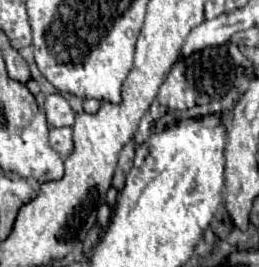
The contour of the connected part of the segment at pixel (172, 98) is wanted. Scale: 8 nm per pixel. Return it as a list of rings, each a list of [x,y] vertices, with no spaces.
[[[207,48],[199,54],[189,56],[187,60],[177,60],[175,66],[171,68],[167,80],[163,82],[157,100],[167,106],[167,108],[175,108],[175,110],[189,110],[193,106],[203,106],[213,102],[215,98],[221,100],[221,94],[227,94],[233,86],[235,80],[235,66],[227,54],[227,48]]]

